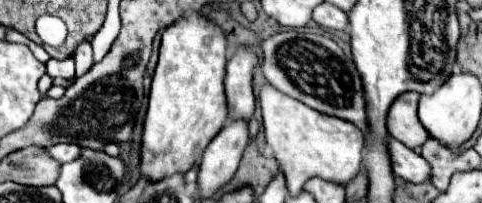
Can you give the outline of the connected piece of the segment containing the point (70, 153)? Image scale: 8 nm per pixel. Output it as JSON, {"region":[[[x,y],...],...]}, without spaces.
{"region":[[[59,143],[59,145],[53,145],[53,147],[47,147],[49,155],[53,159],[57,159],[59,163],[67,163],[67,161],[73,161],[75,157],[79,157],[79,147],[77,145],[67,145],[67,143]]]}

